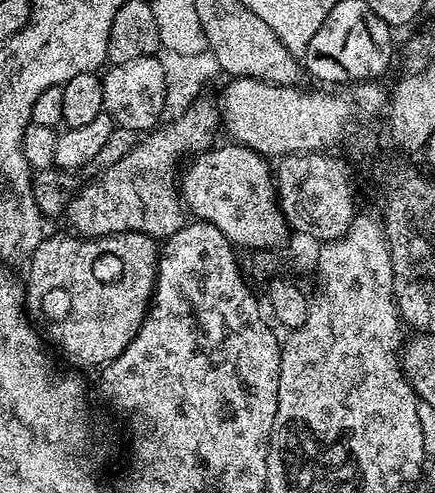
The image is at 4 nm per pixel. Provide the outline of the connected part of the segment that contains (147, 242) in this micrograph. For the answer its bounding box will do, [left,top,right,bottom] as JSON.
[25,233,160,369]

